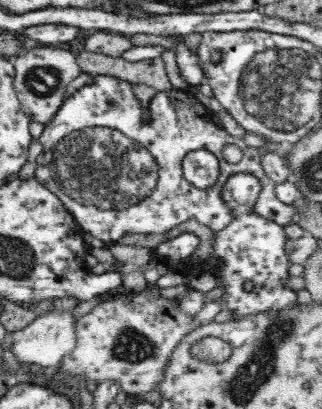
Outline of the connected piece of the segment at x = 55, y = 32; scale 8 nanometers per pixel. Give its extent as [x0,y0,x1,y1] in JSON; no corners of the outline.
[21,23,82,47]

